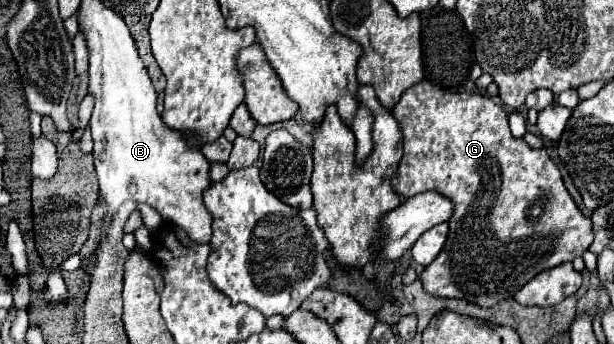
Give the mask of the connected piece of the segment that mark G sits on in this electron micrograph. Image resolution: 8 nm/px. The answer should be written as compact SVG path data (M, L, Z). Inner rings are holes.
M422 80L400 98L392 114L404 134L404 156L392 176L392 190L402 198L434 190L454 204L448 242L422 272L422 284L428 294L492 306L512 298L538 272L562 262L572 262L588 250L594 238L592 222L574 204L558 166L546 150L534 150L522 138L514 138L506 112L488 96L478 92L450 92Z

